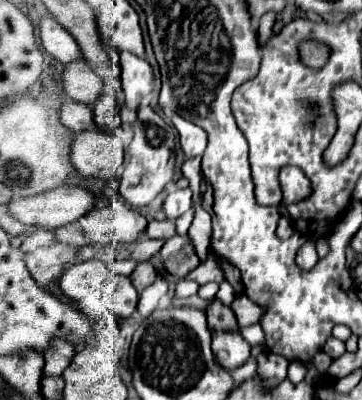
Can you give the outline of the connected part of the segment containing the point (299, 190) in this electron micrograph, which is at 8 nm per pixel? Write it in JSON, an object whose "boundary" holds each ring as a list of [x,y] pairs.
{"boundary":[[[283,166],[281,168],[281,191],[283,197],[281,206],[285,206],[309,196],[311,188],[309,188],[309,180],[299,168]]]}

